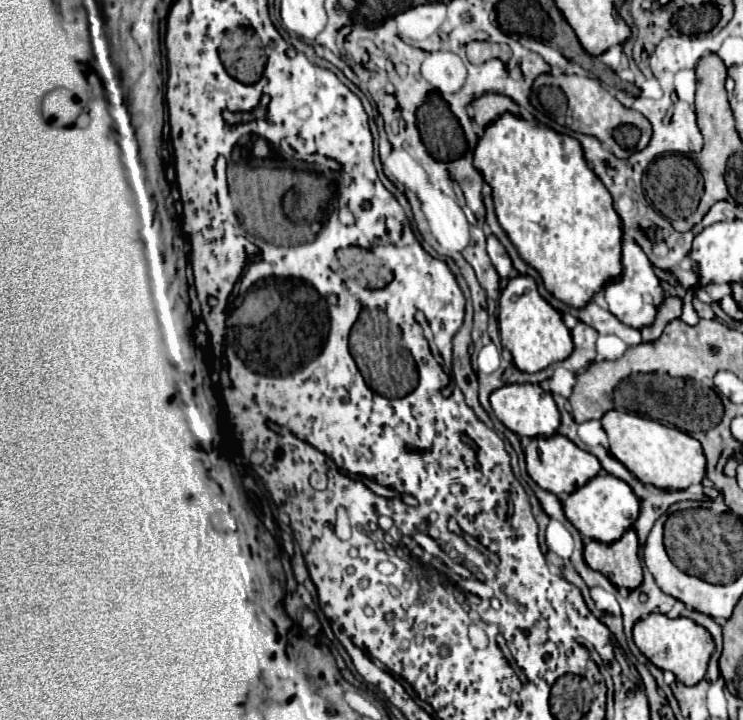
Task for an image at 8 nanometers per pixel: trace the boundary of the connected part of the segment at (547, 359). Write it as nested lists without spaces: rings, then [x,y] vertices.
[[[529,275],[509,279],[499,299],[499,333],[505,349],[511,351],[513,363],[527,373],[545,369],[555,361],[563,361],[573,351],[571,331],[565,327],[557,309],[553,309],[537,291],[537,283]]]

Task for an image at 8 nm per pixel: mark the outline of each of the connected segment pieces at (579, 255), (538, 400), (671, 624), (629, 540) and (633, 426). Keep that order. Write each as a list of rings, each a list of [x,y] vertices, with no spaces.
[[[507,111],[491,121],[477,139],[473,163],[485,183],[493,189],[495,213],[501,227],[515,243],[519,255],[539,271],[549,293],[579,309],[601,291],[609,279],[621,275],[621,219],[611,205],[609,191],[589,169],[583,147],[575,137],[557,133],[537,121],[527,121]]]
[[[511,383],[495,389],[489,395],[495,417],[519,437],[549,437],[559,429],[559,411],[549,391],[537,383]]]
[[[651,613],[649,617],[639,619],[635,623],[633,641],[653,665],[657,665],[663,671],[675,673],[675,677],[685,685],[697,685],[705,677],[709,657],[715,649],[713,639],[705,627],[697,625],[687,617],[669,619],[667,615],[659,615],[659,613]]]
[[[627,529],[615,543],[587,541],[585,561],[591,569],[601,571],[613,585],[625,589],[637,589],[643,581],[639,561],[639,541],[633,529]]]
[[[607,411],[601,425],[609,437],[609,451],[621,461],[641,483],[655,485],[659,489],[687,489],[693,483],[701,483],[705,477],[703,447],[691,435],[665,427],[657,421],[621,411]]]

